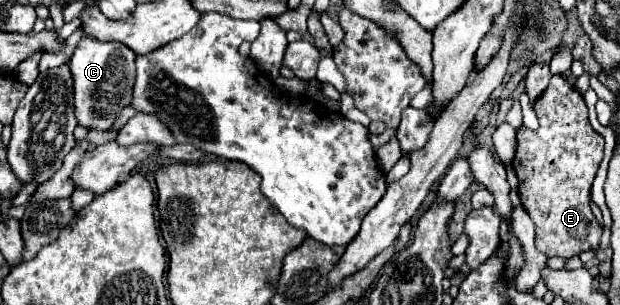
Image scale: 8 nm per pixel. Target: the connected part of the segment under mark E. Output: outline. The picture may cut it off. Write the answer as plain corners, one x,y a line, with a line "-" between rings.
561,75
551,77
549,87
535,103
539,129
517,131
517,153
511,161
519,179
519,197
537,227
535,245
547,257
571,259
583,251
595,251
601,239
601,225
591,213
591,185
603,159
603,137
593,131
587,119
587,105
581,93

